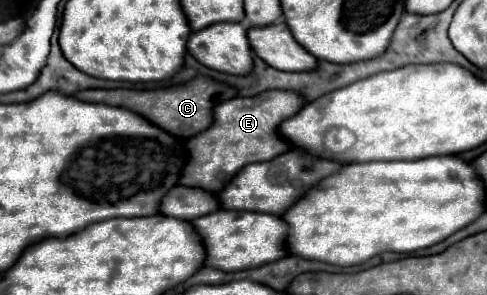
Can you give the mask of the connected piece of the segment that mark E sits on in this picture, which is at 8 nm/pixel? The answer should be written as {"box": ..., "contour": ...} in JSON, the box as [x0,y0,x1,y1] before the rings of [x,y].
{"box":[180,89,306,193],"contour":[[[276,89],[264,91],[254,97],[236,97],[216,105],[216,121],[212,129],[198,133],[186,143],[190,161],[184,169],[180,185],[200,185],[202,189],[212,189],[214,193],[218,193],[218,189],[224,189],[232,181],[232,177],[236,177],[238,171],[246,165],[270,161],[272,157],[286,153],[288,149],[292,149],[292,145],[280,135],[278,127],[282,121],[294,117],[306,103],[306,97],[298,91]]]}

